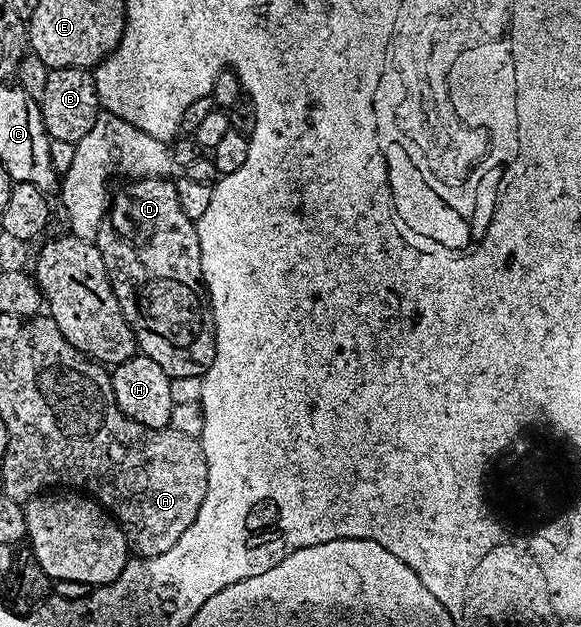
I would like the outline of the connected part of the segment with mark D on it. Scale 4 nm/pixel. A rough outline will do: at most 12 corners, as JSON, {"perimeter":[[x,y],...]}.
{"perimeter":[[175,181],[114,190],[94,239],[138,352],[202,377],[215,320]]}

